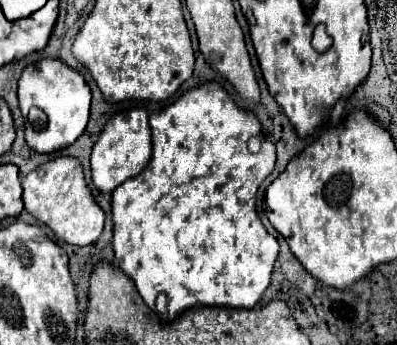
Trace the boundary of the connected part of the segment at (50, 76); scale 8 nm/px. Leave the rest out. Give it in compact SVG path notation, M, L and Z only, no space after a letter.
M43 59L23 71L19 79L19 109L25 119L25 141L41 155L57 153L85 131L89 121L91 91L85 79L59 59Z

